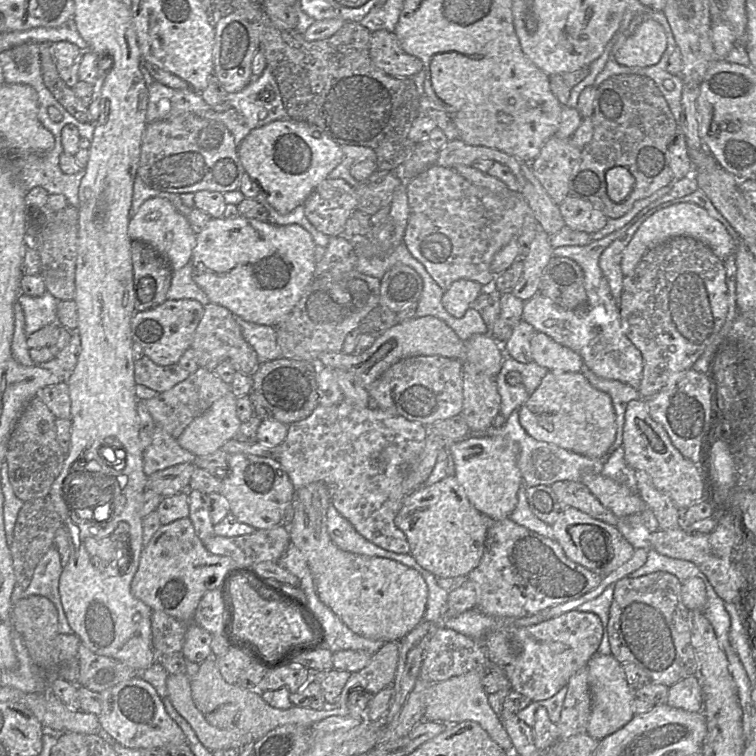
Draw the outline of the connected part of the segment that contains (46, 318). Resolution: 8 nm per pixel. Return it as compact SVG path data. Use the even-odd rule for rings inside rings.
M46 291L42 296L31 297L21 294L17 303L25 316L25 333L27 336L49 324L57 323L57 306L59 300Z

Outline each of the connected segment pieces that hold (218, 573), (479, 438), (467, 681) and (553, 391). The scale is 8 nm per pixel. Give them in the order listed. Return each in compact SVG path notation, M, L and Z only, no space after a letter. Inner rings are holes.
M182 518L162 525L144 546L130 589L132 595L152 611L161 611L188 623L181 652L187 661L200 664L212 652L212 635L193 622L195 610L202 596L217 589L227 571L235 565L231 558L207 551L190 519Z
M469 435L448 447L459 485L471 505L492 520L508 518L517 505L517 492L523 484L517 465L519 446L504 436Z
M472 670L445 681L428 683L425 688L424 720L454 724L463 721L478 723L504 751L512 755L513 745L499 715L495 714L488 703L488 696L482 685L486 670Z
M548 371L533 394L519 407L518 415L520 425L533 439L591 459L605 455L616 437L616 416L610 396L594 388L582 372Z

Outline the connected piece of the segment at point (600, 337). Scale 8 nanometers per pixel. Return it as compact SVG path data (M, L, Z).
M625 225L585 246L562 246L552 249L552 255L569 258L581 267L587 302L584 306L574 310L565 310L549 298L537 293L524 302L522 320L530 324L535 331L546 334L559 344L579 354L585 367L596 376L617 380L637 388L642 379L643 358L641 352L627 338L622 329L618 305L599 267L602 252L628 229L629 225Z

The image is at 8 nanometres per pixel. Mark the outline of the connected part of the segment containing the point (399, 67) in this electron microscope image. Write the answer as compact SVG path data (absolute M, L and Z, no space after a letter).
M386 30L371 32L370 58L378 69L396 78L412 78L423 70L422 62L407 54L396 34Z

